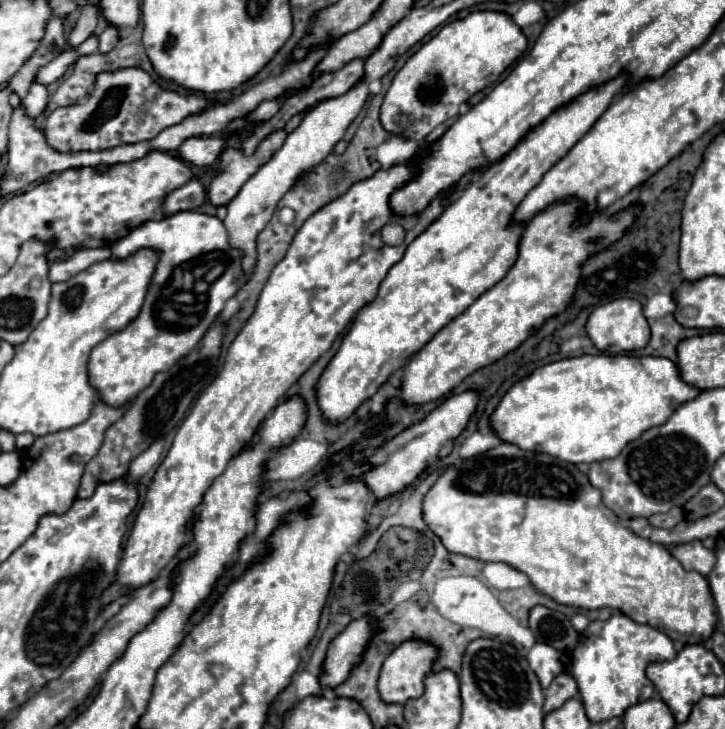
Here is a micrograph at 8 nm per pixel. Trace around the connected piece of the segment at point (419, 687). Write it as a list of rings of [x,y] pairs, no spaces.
[[[412,639],[402,643],[400,647],[396,647],[384,661],[382,669],[380,669],[380,677],[378,677],[378,693],[380,699],[384,703],[400,703],[404,705],[408,699],[420,697],[424,693],[424,677],[430,671],[430,665],[434,661],[434,657],[438,655],[438,649],[430,649],[430,645],[426,645],[424,641]]]

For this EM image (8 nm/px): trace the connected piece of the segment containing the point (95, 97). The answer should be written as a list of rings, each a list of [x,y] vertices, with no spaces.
[[[120,69],[100,73],[96,89],[86,103],[54,109],[44,125],[46,141],[62,151],[102,151],[126,143],[140,143],[154,139],[160,131],[180,123],[188,115],[200,113],[208,107],[208,101],[198,95],[180,95],[176,91],[164,91],[142,69]]]

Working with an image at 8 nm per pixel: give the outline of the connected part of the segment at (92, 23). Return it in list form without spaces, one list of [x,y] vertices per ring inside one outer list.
[[[88,3],[84,5],[82,13],[80,13],[80,19],[76,23],[76,27],[72,29],[68,41],[70,45],[80,45],[86,37],[90,37],[96,29],[96,23],[98,23],[98,17],[100,17],[100,11],[98,11],[98,5],[94,3]]]

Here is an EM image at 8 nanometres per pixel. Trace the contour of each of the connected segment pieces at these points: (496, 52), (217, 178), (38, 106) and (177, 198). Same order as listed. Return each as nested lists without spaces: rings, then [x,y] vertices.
[[[472,11],[464,19],[454,19],[444,25],[430,41],[426,41],[394,75],[388,93],[384,95],[384,103],[380,109],[380,121],[386,131],[396,135],[406,135],[410,139],[428,137],[438,125],[450,123],[458,117],[460,105],[466,103],[474,93],[488,87],[488,79],[494,73],[494,81],[498,75],[512,65],[528,47],[528,41],[522,29],[512,21],[508,13],[502,11]]]
[[[286,129],[272,131],[264,141],[258,143],[258,147],[252,155],[244,155],[240,149],[226,147],[220,153],[220,171],[218,171],[218,175],[214,175],[214,179],[210,181],[210,187],[208,187],[210,205],[214,205],[214,207],[228,205],[238,195],[242,185],[262,165],[266,165],[272,159],[272,155],[282,147],[286,135],[288,135]]]
[[[32,83],[30,91],[28,91],[28,101],[32,103],[32,119],[34,119],[48,105],[48,89],[44,85],[40,85],[40,83]]]
[[[192,179],[190,183],[186,183],[184,187],[172,191],[166,201],[164,201],[164,215],[174,215],[178,211],[188,211],[188,209],[196,209],[204,203],[206,199],[206,189],[202,187],[202,183],[198,179]]]

